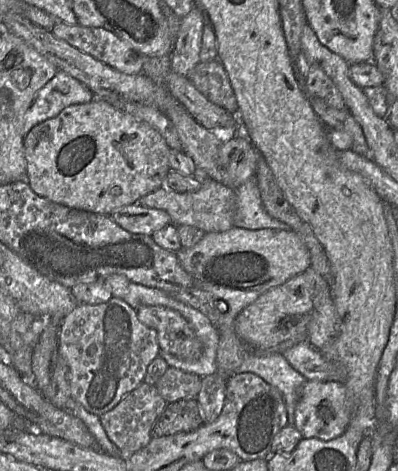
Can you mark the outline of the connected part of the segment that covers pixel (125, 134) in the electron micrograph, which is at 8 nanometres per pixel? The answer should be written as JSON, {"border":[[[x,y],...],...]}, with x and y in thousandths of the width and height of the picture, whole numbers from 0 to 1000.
{"border":[[[236,210],[161,229],[141,248],[85,268],[60,293],[70,391],[93,414],[173,442],[274,459],[410,397],[430,361],[427,316],[367,259]]]}

